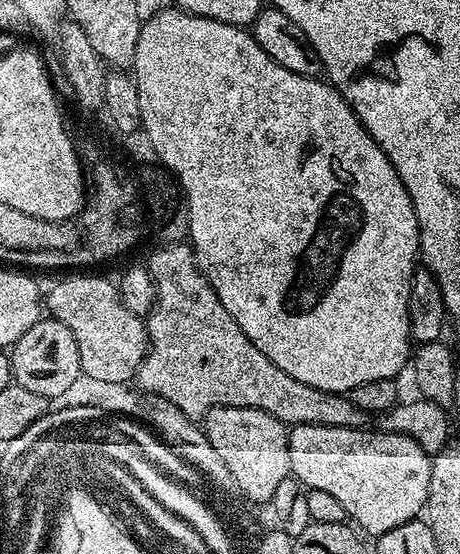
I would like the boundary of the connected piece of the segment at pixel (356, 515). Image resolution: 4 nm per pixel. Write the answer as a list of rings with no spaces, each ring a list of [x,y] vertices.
[[[297,425],[288,432],[287,438],[291,476],[308,489],[334,495],[341,507],[345,507],[348,518],[364,534],[393,531],[393,527],[414,521],[424,512],[433,457],[409,435],[382,431],[370,433],[367,427],[346,429]]]

